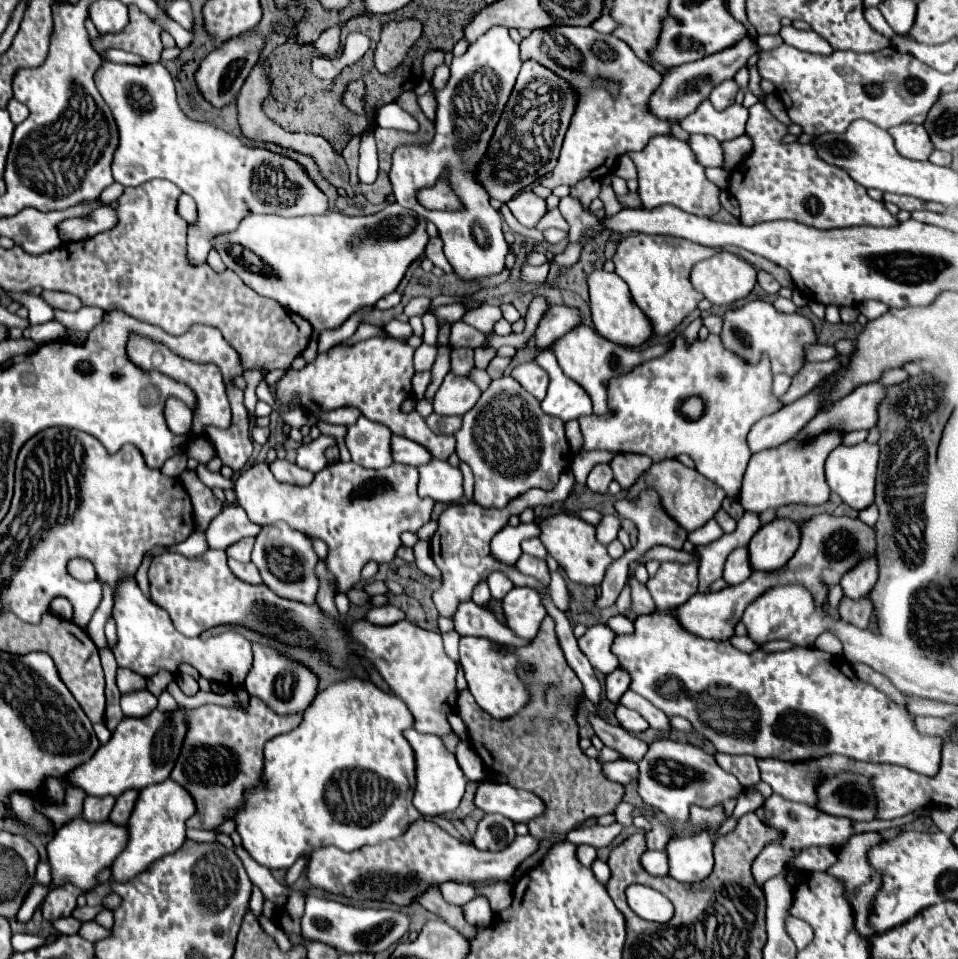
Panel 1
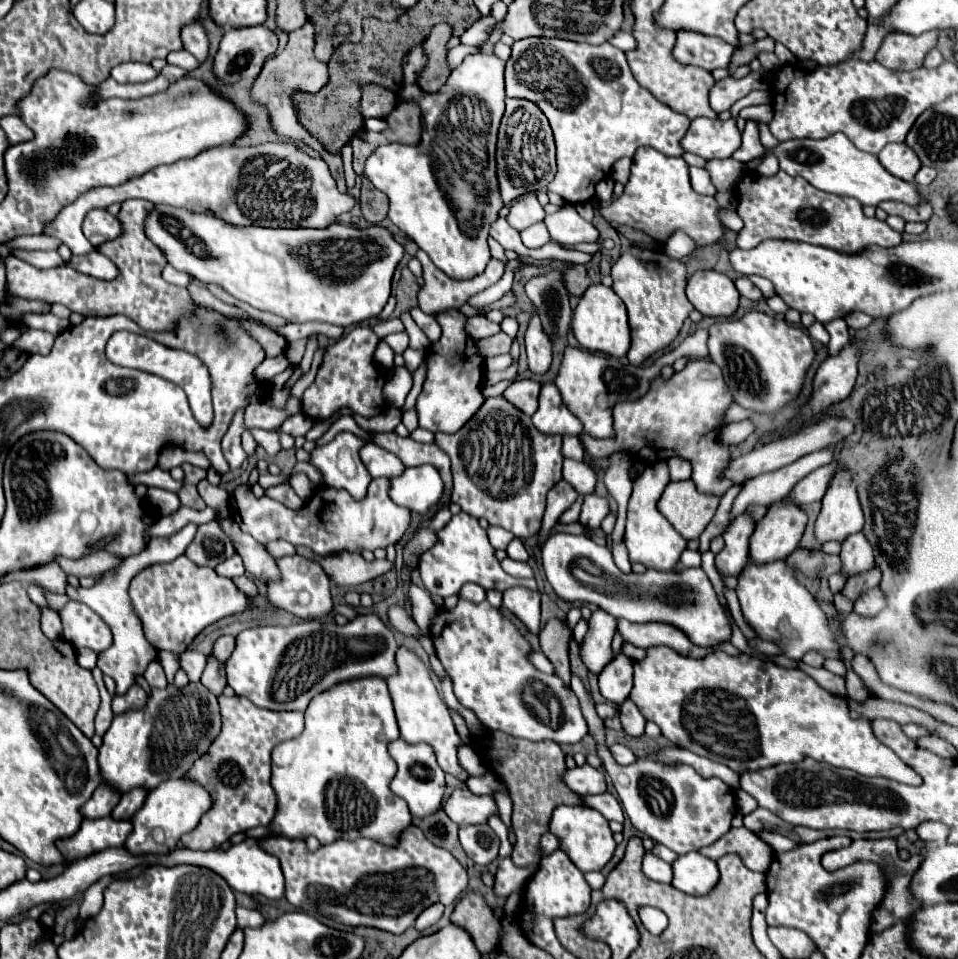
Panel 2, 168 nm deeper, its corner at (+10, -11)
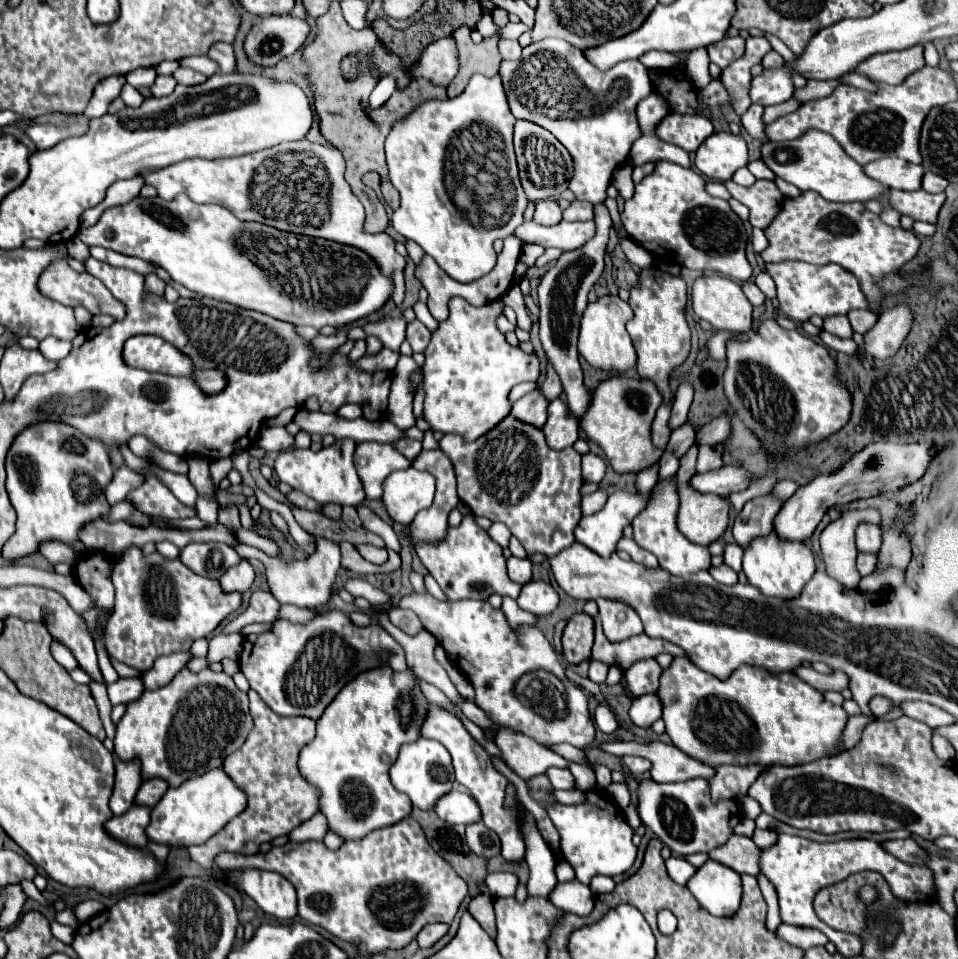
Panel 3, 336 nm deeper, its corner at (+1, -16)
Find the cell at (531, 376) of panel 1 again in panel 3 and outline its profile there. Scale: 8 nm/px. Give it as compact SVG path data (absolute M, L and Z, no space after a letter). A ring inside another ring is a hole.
M534 390L530 394L526 394L524 398L520 398L518 402L514 402L512 406L512 416L524 424L532 424L536 428L542 428L546 422L546 398L542 396L540 390Z

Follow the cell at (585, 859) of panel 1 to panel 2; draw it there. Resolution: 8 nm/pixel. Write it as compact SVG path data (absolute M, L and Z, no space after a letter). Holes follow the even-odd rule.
M567 805L557 807L553 811L549 831L560 839L560 849L567 853L571 861L583 873L599 871L611 859L611 855L615 851L615 845L617 845L613 841L609 821L599 811L589 809L589 807L567 807Z

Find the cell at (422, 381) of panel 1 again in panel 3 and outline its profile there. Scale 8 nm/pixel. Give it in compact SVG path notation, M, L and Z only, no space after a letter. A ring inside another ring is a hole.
M400 356L398 366L394 370L388 418L400 430L408 430L408 428L412 428L416 424L416 416L412 414L412 388L410 388L410 374L416 368L418 366L412 360L412 356Z

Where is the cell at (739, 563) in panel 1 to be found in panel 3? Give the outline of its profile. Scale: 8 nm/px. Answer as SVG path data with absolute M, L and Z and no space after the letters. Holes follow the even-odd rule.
M760 496L748 500L748 504L742 508L734 522L736 542L746 548L752 538L768 536L774 530L774 518L776 512L780 512L782 504L784 502L776 500L776 496Z

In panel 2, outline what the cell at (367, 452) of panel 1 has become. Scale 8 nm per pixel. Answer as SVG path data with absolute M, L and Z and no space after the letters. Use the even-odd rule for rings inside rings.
M345 431L339 433L331 443L311 451L311 463L323 471L325 485L347 489L355 499L367 495L371 475L359 459L359 451L365 443L367 439Z

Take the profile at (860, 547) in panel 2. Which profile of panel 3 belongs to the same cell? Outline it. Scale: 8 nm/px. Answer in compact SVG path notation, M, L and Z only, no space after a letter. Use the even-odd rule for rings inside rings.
M862 522L856 528L856 546L858 552L878 552L882 544L882 532L878 524Z

